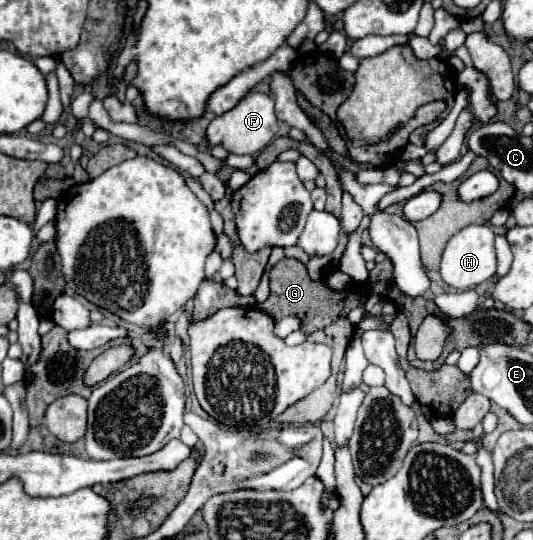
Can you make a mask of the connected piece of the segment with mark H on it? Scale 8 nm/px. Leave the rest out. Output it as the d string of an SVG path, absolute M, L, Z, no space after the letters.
M480 224L480 226L462 228L458 234L454 234L442 254L440 274L442 274L442 280L456 290L468 290L494 278L496 276L496 250L494 250L492 228L488 224Z

